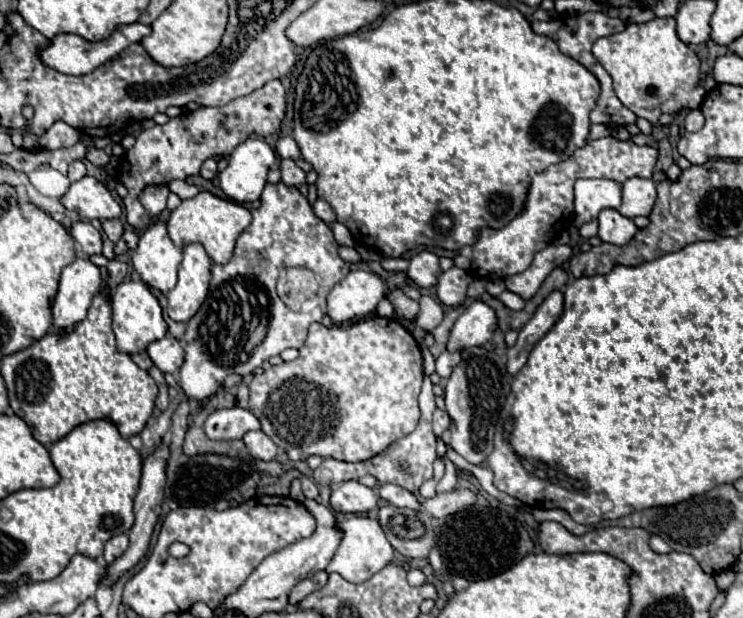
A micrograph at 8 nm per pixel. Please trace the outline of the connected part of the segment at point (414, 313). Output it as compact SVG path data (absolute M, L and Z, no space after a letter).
M390 289L386 297L394 307L394 313L396 313L394 319L398 319L398 321L414 321L414 317L418 317L418 309L420 309L418 301L410 299L402 289Z

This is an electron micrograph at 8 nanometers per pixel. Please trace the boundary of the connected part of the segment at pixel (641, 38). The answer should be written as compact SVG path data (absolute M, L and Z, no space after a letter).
M656 17L648 23L630 23L622 33L602 37L592 47L598 63L610 73L618 99L638 117L656 125L664 113L678 115L686 109L700 109L706 97L700 79L700 59L678 35L674 35L672 17Z

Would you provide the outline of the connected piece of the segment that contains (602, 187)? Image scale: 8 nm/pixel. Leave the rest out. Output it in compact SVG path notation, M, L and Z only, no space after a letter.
M578 179L574 185L574 225L594 219L602 209L618 209L622 185L610 179Z

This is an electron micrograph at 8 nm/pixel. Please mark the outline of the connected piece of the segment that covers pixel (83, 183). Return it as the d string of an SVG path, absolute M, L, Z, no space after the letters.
M84 177L70 185L66 195L62 195L60 203L76 211L84 219L116 219L122 215L120 203L112 197L112 193L94 177Z

